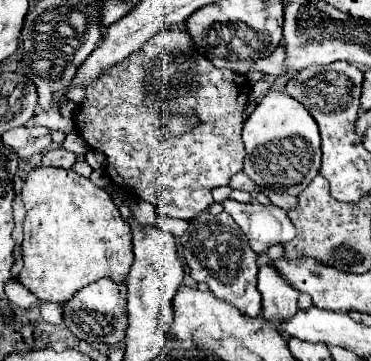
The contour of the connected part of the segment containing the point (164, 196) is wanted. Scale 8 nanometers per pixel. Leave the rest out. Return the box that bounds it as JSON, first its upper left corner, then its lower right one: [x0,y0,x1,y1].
[74,29,248,219]

